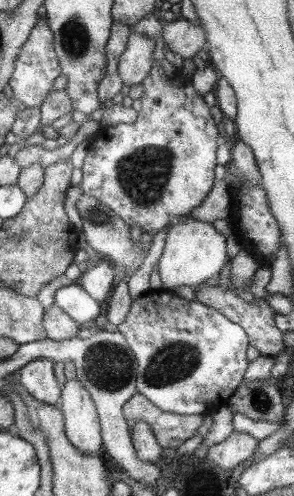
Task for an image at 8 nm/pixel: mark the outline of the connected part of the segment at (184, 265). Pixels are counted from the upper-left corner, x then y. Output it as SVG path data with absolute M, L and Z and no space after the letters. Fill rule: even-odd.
M197 219L174 221L167 233L166 243L158 261L163 290L172 291L176 286L196 287L215 276L225 264L225 236L212 223Z

